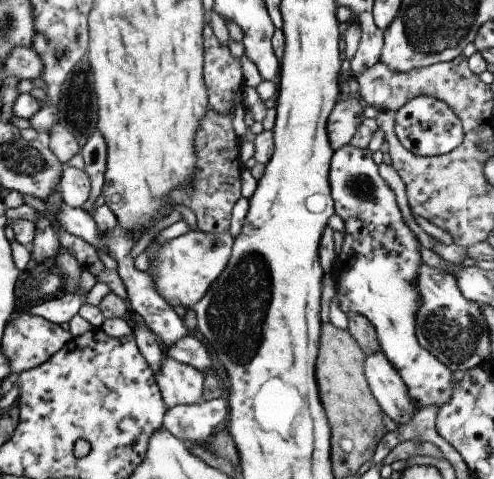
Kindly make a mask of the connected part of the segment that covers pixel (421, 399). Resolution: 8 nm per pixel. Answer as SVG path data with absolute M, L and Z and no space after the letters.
M348 144L334 152L329 167L329 183L335 214L344 220L346 226L343 232L345 242L342 243L342 252L336 259L334 272L338 285L338 299L343 312L357 312L372 323L383 355L394 365L394 369L406 383L408 395L416 409L420 410L430 405L440 408L446 401L450 401L457 382L452 377L452 371L423 349L415 335L415 314L421 304L417 285L417 270L422 263L420 241L404 222L396 195L390 185L380 177L379 167L374 163L372 155L368 148L356 148Z

